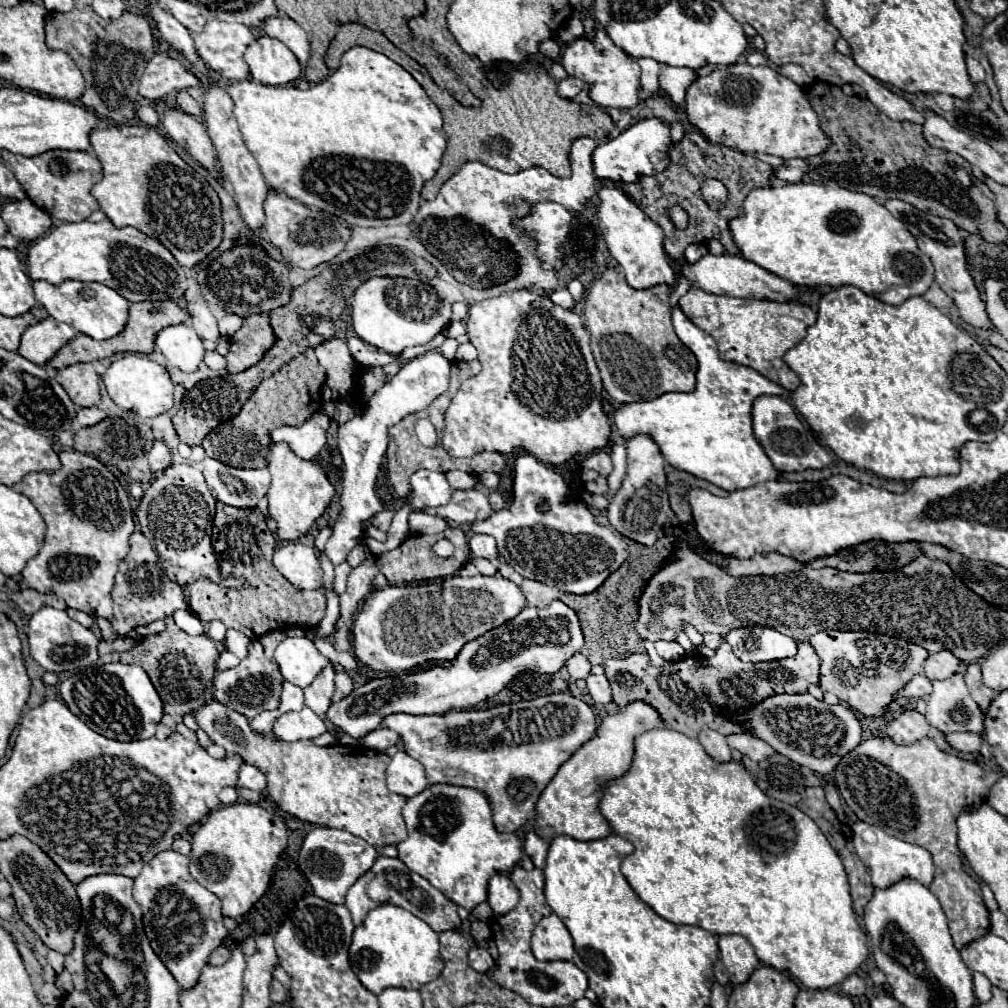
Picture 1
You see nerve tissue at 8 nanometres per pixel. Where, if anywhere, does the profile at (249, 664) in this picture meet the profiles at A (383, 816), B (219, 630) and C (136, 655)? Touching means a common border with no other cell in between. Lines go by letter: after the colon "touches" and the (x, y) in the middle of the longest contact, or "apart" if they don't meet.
A: touches (231, 708)
B: apart
C: touches (213, 684)

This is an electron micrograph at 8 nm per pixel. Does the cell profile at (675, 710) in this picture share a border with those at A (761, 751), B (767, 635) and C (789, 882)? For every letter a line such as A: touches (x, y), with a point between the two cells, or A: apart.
A: touches (737, 732)
B: touches (758, 662)
C: touches (680, 732)

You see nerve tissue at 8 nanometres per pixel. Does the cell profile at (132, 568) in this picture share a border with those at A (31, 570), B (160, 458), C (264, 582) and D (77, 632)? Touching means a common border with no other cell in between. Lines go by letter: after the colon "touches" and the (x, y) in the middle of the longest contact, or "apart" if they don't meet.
A: touches (117, 572)
B: apart
C: touches (187, 598)
D: apart

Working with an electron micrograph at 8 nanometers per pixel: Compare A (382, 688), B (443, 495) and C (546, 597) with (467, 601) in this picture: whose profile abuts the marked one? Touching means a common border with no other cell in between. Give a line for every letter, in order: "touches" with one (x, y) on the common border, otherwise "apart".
A: touches (477, 637)
B: apart
C: touches (523, 594)

